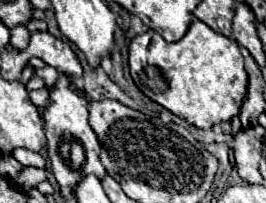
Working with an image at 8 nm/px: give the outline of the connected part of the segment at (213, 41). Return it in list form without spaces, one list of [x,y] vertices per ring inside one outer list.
[[[193,21],[185,37],[175,43],[167,43],[155,31],[137,35],[129,45],[129,73],[151,101],[199,129],[235,117],[247,93],[247,71],[237,41],[215,33],[203,21]]]

